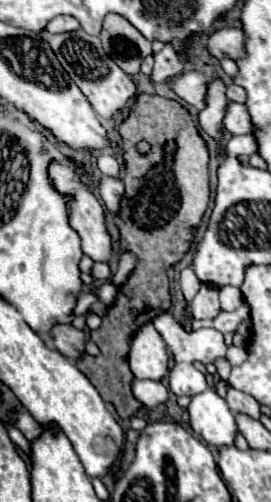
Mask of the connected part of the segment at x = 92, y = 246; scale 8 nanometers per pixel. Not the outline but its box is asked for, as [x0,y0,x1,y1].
[47,160,111,262]

